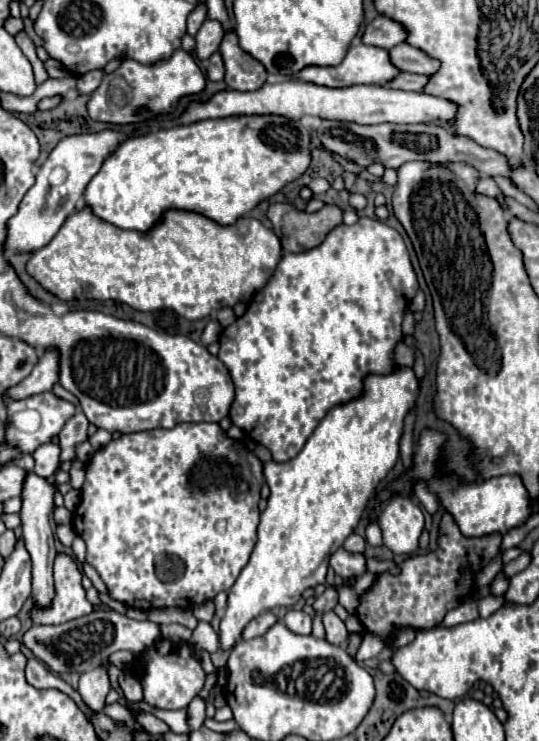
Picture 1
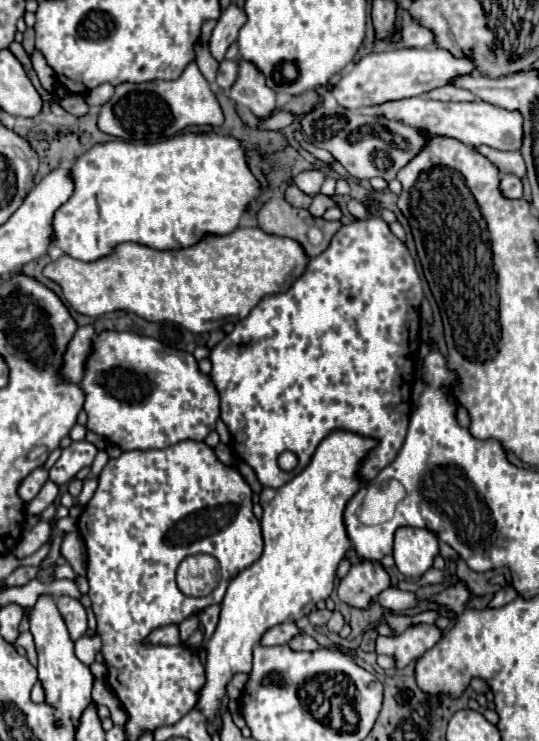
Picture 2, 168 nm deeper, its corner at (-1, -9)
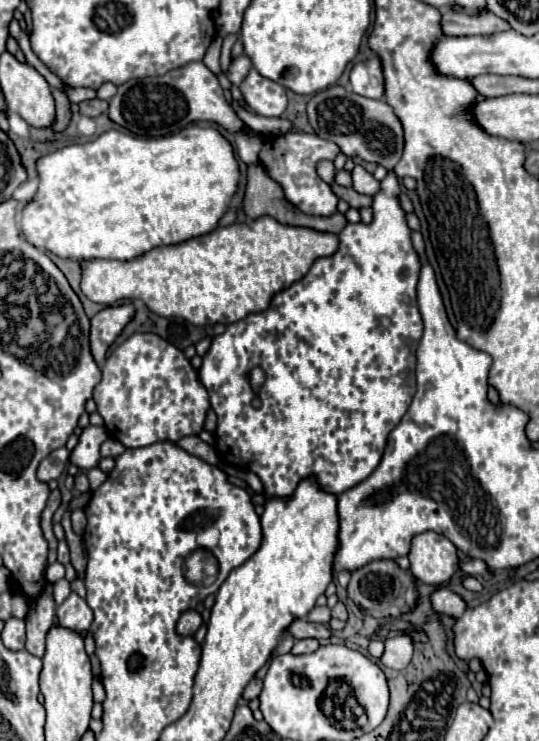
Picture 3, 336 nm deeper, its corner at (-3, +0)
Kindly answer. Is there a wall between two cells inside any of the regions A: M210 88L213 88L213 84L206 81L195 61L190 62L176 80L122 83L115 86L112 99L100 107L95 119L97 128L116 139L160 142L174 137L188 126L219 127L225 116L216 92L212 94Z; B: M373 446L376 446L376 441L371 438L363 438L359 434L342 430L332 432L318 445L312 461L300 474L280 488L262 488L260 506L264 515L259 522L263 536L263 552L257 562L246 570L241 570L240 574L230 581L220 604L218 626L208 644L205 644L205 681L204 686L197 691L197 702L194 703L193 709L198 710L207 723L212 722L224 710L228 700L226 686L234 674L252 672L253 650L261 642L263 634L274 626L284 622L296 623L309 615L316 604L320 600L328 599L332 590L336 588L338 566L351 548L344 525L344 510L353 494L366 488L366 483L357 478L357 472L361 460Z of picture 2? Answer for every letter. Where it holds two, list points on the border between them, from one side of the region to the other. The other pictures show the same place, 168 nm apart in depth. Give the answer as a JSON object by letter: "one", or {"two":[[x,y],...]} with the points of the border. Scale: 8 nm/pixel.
{"A":"one","B":"one"}

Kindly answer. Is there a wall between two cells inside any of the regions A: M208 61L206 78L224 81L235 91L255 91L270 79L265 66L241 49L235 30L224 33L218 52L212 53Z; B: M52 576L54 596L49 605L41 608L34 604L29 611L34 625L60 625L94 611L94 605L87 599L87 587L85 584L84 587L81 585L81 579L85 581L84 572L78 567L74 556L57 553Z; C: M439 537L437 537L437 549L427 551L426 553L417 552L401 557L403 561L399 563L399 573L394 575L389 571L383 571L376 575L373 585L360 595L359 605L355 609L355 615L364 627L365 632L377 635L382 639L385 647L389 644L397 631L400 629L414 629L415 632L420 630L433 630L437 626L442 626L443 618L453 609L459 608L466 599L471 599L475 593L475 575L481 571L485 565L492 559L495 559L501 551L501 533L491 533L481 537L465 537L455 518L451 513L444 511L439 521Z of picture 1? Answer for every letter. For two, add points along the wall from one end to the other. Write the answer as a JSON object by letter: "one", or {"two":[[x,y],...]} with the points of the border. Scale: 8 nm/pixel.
{"A":{"two":[[219,52],[224,68],[224,80]]},"B":"one","C":"one"}

